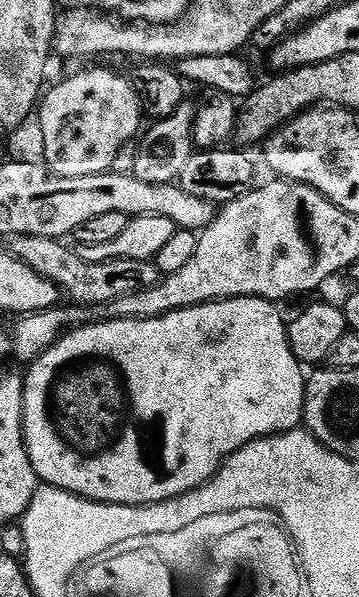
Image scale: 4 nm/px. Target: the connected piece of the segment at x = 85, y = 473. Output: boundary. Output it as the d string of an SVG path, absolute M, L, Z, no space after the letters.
M234 296L232 300L215 300L207 304L197 304L193 308L184 308L178 312L169 312L159 318L150 320L103 320L92 324L83 324L79 328L72 329L59 337L50 348L44 352L39 359L32 361L28 365L29 372L24 373L25 377L25 397L23 406L25 407L25 445L27 454L31 458L31 466L35 466L35 474L42 485L50 488L62 488L64 492L71 492L77 496L82 496L87 500L94 500L103 504L127 504L146 505L162 504L165 500L173 500L177 496L187 494L196 488L202 488L225 462L225 458L233 452L237 452L243 446L247 446L252 440L264 440L267 436L280 436L283 432L291 432L300 429L303 424L305 414L305 382L306 373L302 364L295 358L295 354L289 345L289 329L286 321L281 321L281 316L277 313L278 305L271 300L264 300L258 296Z

